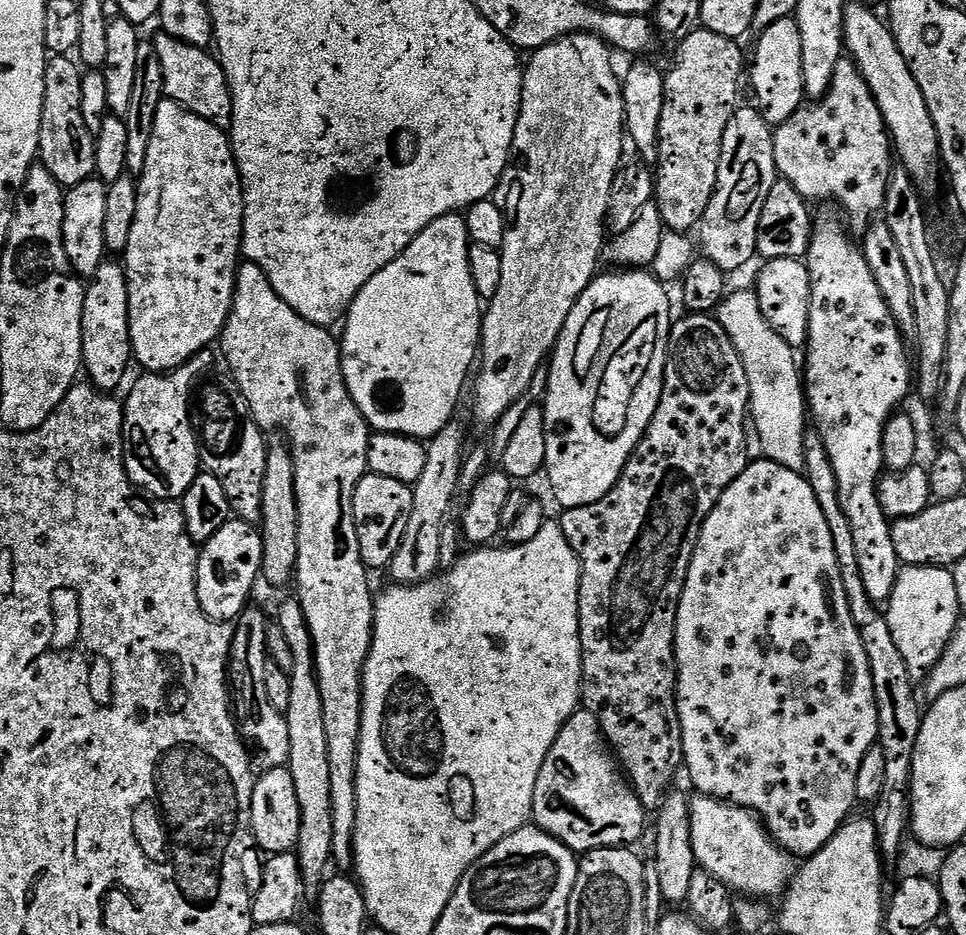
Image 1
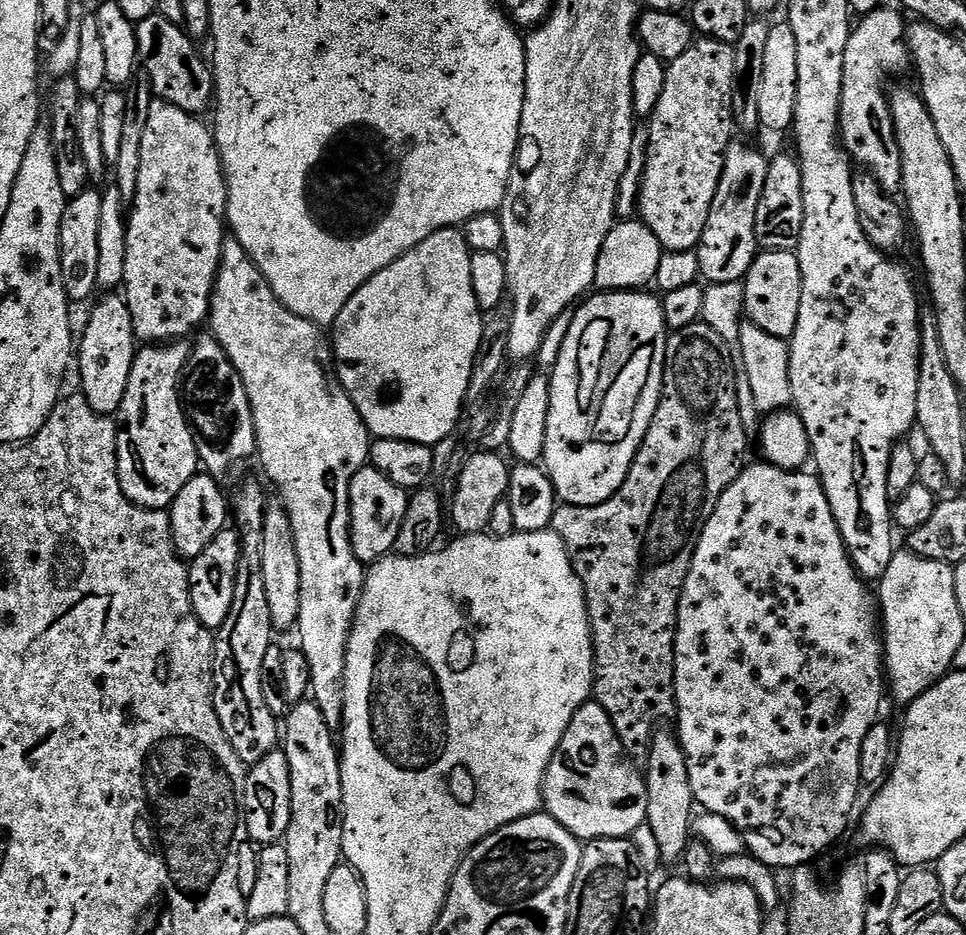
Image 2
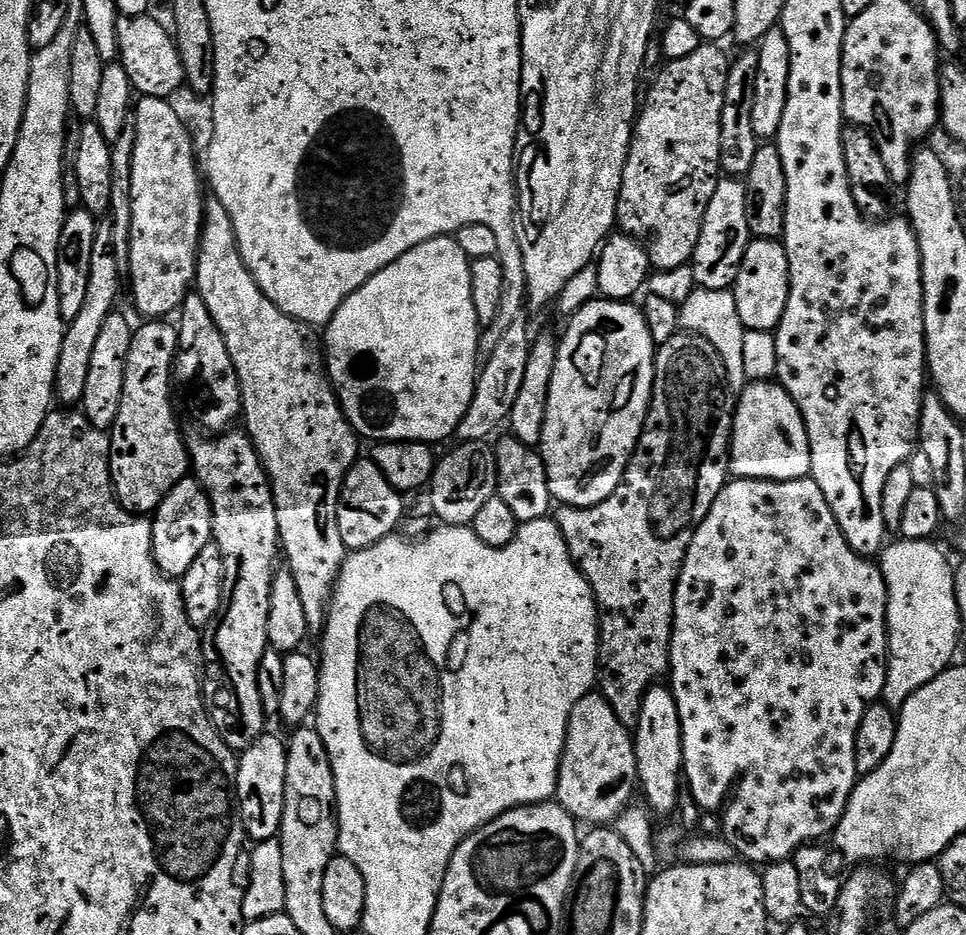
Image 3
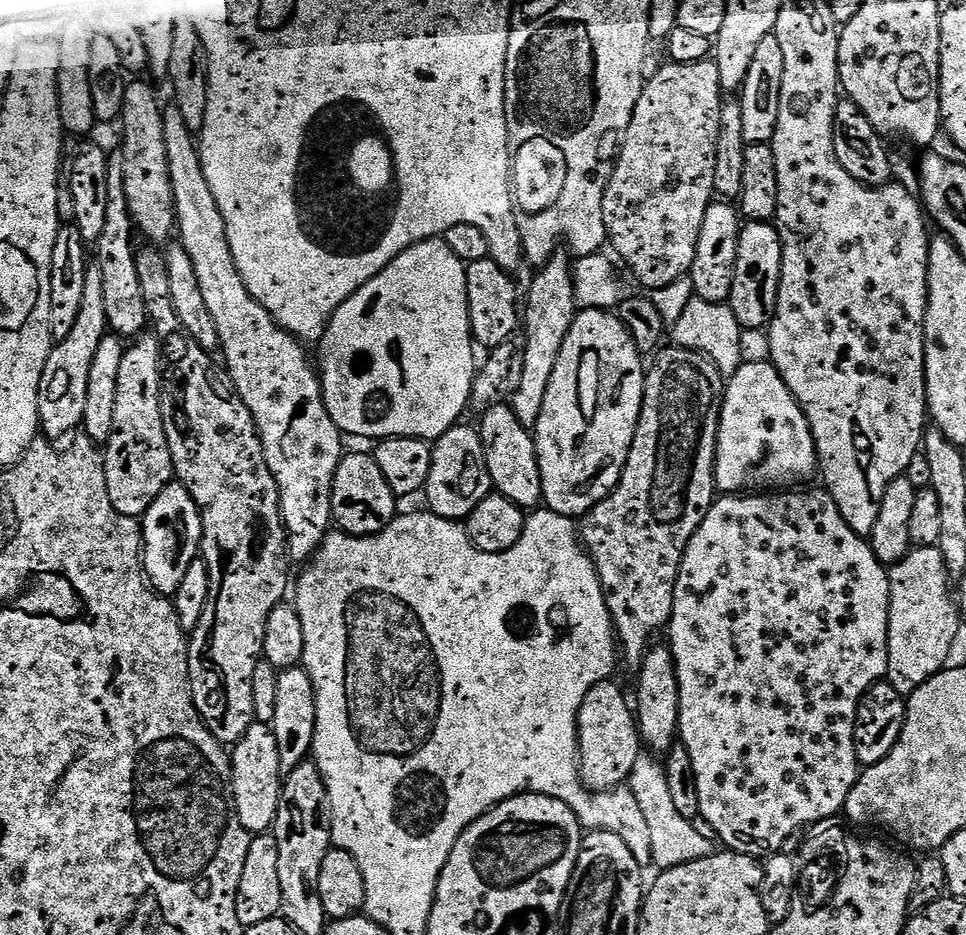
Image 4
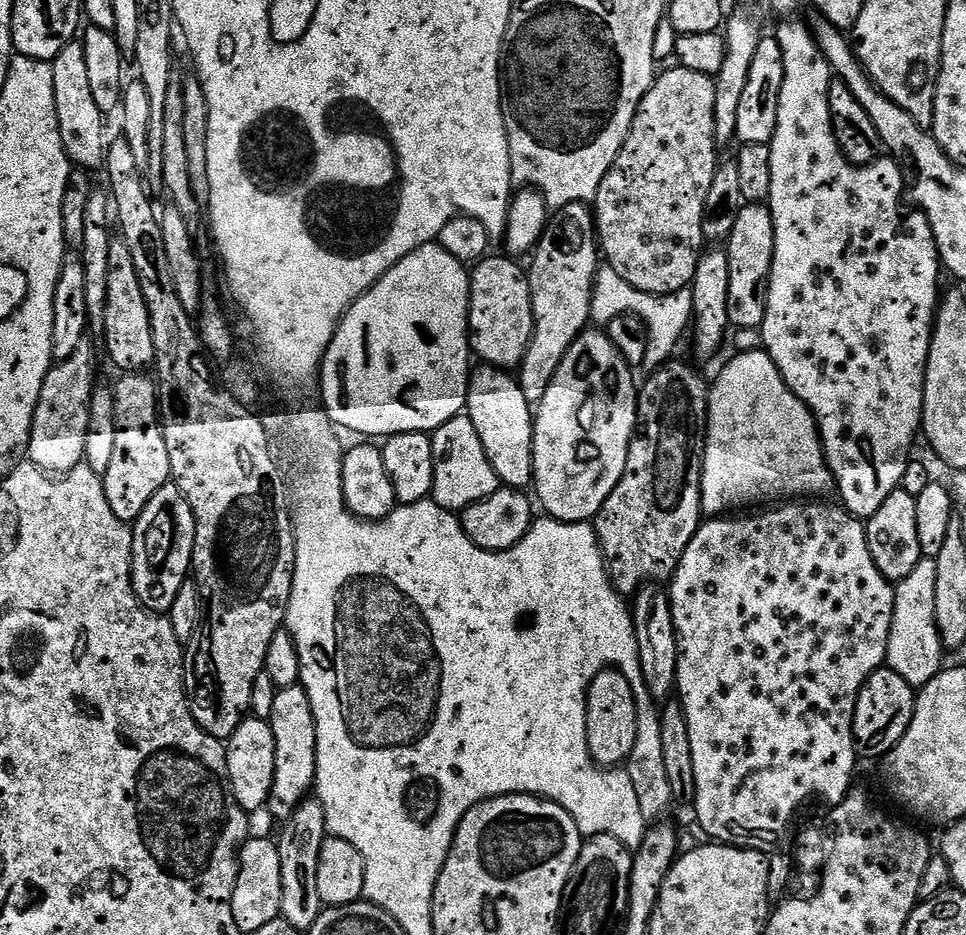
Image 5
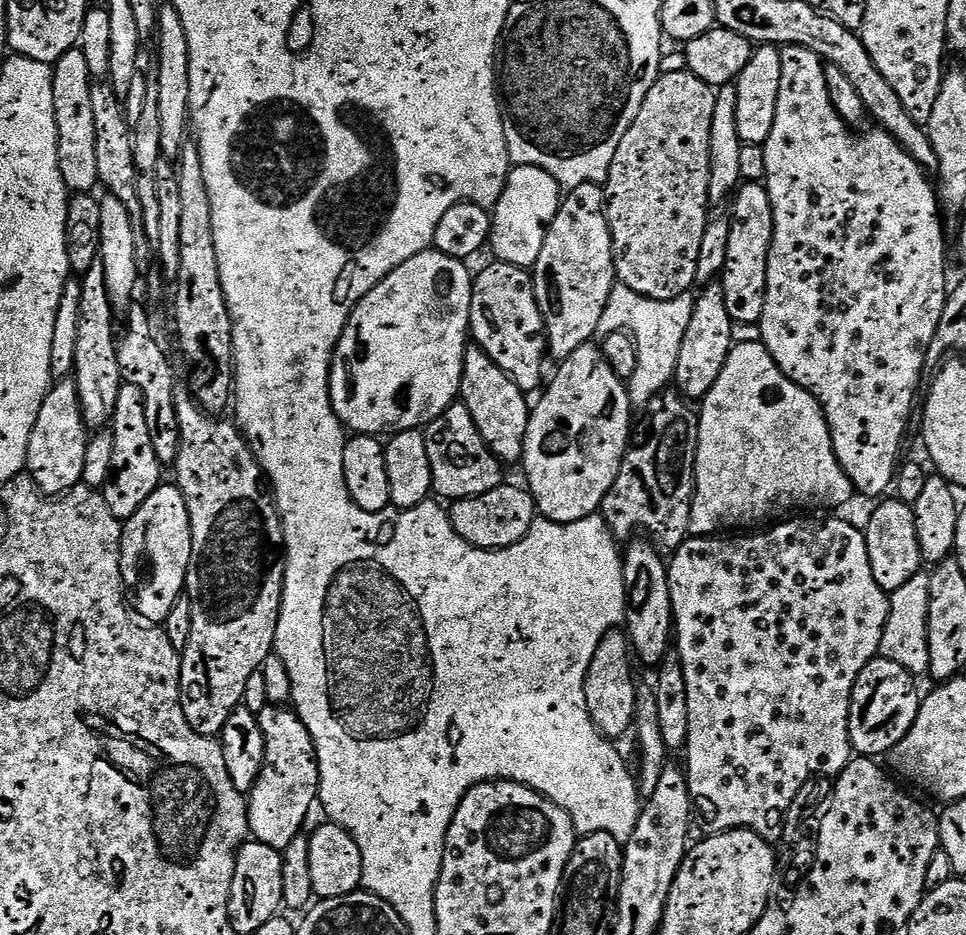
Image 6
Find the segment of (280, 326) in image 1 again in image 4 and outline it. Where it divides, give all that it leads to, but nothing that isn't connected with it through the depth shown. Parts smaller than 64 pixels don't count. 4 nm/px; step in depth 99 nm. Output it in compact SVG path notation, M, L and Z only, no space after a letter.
M169 111L164 117L164 129L167 134L168 169L172 178L172 193L176 198L178 240L180 236L185 246L183 249L193 262L194 271L202 288L203 301L206 302L206 308L218 330L219 351L224 352L224 360L228 363L227 379L256 422L256 428L260 431L260 440L264 443L268 468L274 474L276 485L280 488L280 513L284 516L284 528L288 532L288 555L293 561L311 561L334 524L332 483L340 459L346 455L345 437L326 410L324 389L320 386L320 377L313 361L311 364L307 354L304 353L305 345L289 334L285 328L280 327L276 319L268 313L266 306L259 304L250 294L250 290L246 290L246 282L242 282L242 274L238 274L238 266L230 250L222 210L218 210L214 190L210 190L210 182L206 182L206 174L200 165L197 141L192 141L192 132L188 129L183 114Z

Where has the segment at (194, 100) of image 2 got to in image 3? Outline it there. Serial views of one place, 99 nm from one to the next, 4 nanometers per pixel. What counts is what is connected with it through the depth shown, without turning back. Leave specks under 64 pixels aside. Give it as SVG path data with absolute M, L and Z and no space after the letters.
M121 16L118 22L118 63L124 67L133 89L140 96L153 96L168 100L181 87L185 87L184 67L178 46L171 35L164 36L164 28L152 17Z

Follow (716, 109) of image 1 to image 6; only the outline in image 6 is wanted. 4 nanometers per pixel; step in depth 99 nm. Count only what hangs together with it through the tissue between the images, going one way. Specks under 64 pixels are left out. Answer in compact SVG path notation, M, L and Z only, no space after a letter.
M690 71L680 73L666 73L654 82L650 94L642 102L642 110L638 110L638 118L626 130L626 138L618 142L618 150L614 154L614 162L610 162L610 174L604 189L604 212L608 215L608 225L612 235L612 253L614 254L614 266L616 278L619 283L625 284L630 290L642 294L646 298L655 300L673 300L679 296L691 293L696 284L695 271L698 265L698 250L701 249L702 236L710 219L710 205L708 191L710 190L710 122L714 118L714 102L716 92L702 78L698 78Z

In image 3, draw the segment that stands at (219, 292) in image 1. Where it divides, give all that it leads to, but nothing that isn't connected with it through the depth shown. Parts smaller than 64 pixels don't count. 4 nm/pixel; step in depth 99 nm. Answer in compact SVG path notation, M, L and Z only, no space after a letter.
M140 96L134 104L134 123L136 125L136 137L134 138L134 162L132 163L132 173L130 174L130 194L132 195L133 221L130 227L130 254L129 268L126 273L127 279L132 279L132 300L136 303L138 311L144 318L168 318L177 311L189 293L193 291L196 278L196 263L200 253L200 235L204 229L204 206L206 203L206 188L202 183L202 168L196 165L196 148L192 145L192 136L188 133L188 128L184 125L184 120L171 108L171 103L162 98L153 96Z

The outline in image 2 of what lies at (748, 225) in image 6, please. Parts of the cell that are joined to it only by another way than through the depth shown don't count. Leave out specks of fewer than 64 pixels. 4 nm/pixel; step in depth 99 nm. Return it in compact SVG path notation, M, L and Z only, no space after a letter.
M761 251L742 283L744 311L750 323L780 340L791 340L794 326L798 326L798 305L802 303L802 270L795 252Z

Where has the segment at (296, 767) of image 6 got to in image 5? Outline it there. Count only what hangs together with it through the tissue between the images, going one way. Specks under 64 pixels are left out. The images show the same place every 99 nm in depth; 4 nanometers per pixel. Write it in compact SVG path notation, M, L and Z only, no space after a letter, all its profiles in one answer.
M299 684L279 689L267 722L274 732L274 786L266 808L277 822L283 822L290 819L302 801L309 799L316 782L316 723L306 690Z

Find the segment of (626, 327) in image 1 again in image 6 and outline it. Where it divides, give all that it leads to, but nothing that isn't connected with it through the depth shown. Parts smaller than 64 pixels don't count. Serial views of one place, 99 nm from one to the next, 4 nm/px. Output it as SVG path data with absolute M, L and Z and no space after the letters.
M589 342L578 346L574 354L559 361L557 368L560 369L553 376L551 373L543 389L544 397L537 404L535 401L526 426L522 461L524 476L528 479L526 487L536 500L537 513L556 524L578 522L600 512L601 502L618 478L620 463L634 427L634 406L628 397L627 383L620 380L614 370L610 370L603 347L596 345L595 348L594 345Z

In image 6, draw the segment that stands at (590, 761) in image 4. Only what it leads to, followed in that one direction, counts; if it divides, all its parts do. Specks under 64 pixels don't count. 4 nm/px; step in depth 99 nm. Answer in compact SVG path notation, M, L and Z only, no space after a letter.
M623 631L608 632L598 642L594 658L590 658L590 670L586 670L586 706L594 726L609 738L629 734L636 719L636 687L638 680L632 677L634 653L630 641Z

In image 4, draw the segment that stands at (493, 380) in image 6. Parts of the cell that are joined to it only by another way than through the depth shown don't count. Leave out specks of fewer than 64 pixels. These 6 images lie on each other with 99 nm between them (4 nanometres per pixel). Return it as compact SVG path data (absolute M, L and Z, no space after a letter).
M507 403L493 406L479 420L478 431L486 450L486 466L490 470L493 489L499 495L510 498L510 502L519 508L535 509L542 500L542 474L536 457L535 435Z

